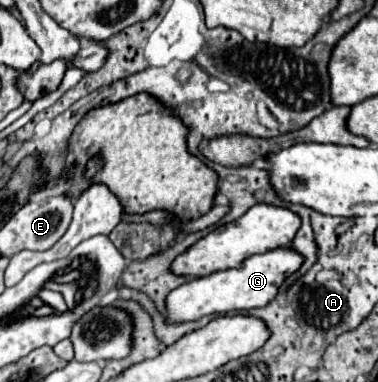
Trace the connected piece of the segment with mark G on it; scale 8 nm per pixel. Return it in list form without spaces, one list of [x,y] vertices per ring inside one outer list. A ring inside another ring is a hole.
[[[272,249],[248,257],[238,269],[224,269],[206,277],[188,279],[166,297],[166,323],[184,323],[202,319],[206,315],[226,315],[232,311],[264,307],[276,297],[278,287],[284,283],[284,279],[300,269],[302,261],[302,255],[292,249]]]

